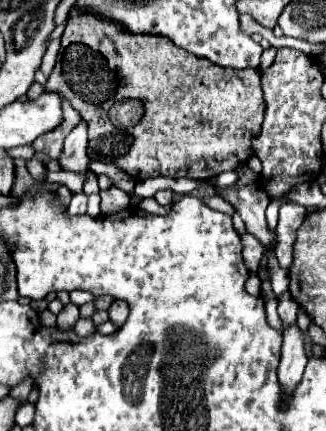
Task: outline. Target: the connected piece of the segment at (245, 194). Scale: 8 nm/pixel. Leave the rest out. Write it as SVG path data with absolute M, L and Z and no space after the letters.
M250 184L238 190L232 190L230 186L222 188L222 198L228 200L238 210L238 214L246 222L246 230L254 234L266 248L278 244L276 232L268 228L266 218L264 218L264 210L270 198L266 196L262 184Z

